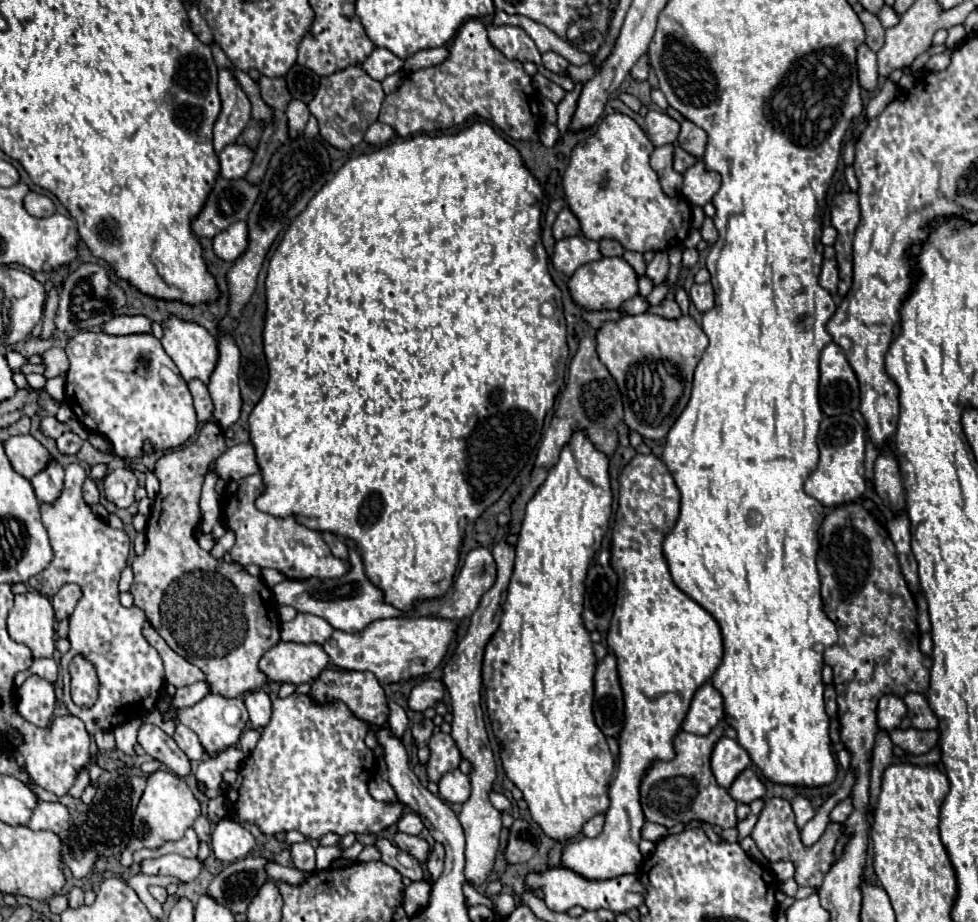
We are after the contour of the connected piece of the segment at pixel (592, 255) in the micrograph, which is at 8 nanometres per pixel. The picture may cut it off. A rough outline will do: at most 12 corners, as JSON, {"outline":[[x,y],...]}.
{"outline":[[570,236],[556,242],[552,264],[572,276],[602,258],[598,242]]}

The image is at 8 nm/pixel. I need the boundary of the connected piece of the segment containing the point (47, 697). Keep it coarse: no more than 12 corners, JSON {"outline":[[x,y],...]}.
{"outline":[[32,674],[18,688],[18,710],[34,726],[48,726],[54,686]]}

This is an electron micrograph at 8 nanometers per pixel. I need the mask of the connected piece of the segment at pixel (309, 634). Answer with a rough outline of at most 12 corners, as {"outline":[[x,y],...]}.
{"outline":[[298,612],[284,622],[282,640],[324,644],[334,628],[324,618]]}

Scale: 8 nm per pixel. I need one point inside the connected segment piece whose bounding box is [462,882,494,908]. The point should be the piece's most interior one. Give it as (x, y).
(471, 895)

